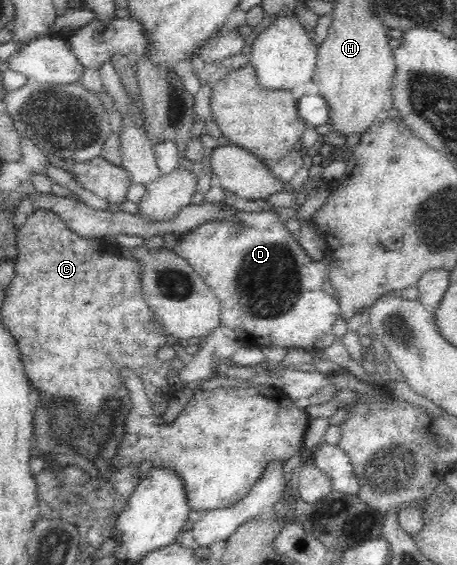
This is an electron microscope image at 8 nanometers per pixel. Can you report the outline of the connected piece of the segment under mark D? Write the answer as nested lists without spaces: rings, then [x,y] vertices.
[[[273,208],[260,211],[235,210],[235,220],[207,220],[189,232],[182,233],[171,250],[185,259],[221,303],[220,324],[235,332],[247,332],[247,344],[303,349],[315,353],[326,349],[337,339],[331,327],[340,315],[340,303],[335,296],[323,290],[327,280],[326,259],[315,260],[307,255],[297,236],[279,219]]]

